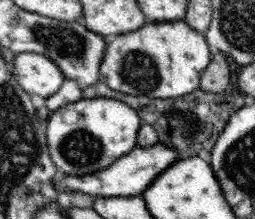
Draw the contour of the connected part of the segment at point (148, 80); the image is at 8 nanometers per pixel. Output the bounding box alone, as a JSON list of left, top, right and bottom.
[100,19,210,99]

